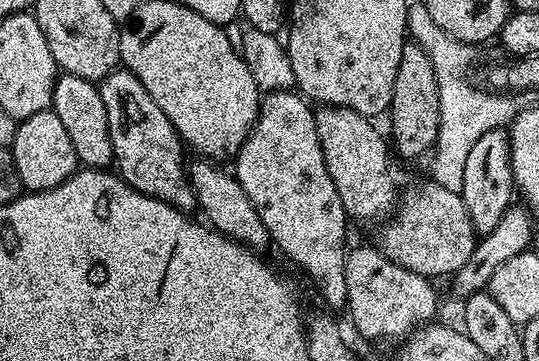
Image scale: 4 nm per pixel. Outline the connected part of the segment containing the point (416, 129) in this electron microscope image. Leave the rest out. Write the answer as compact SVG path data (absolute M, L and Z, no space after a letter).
M405 40L402 47L402 60L398 62L398 75L394 75L393 97L391 98L388 118L392 125L392 145L400 156L406 159L420 157L424 153L429 154L435 146L438 123L440 122L440 108L438 107L438 83L439 78L434 75L434 63L430 63L430 55L420 44L414 40Z

